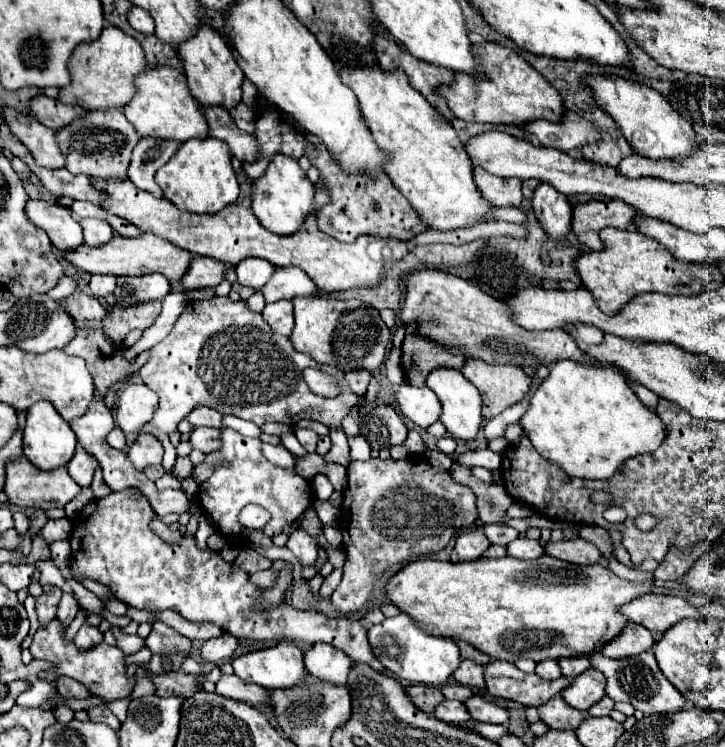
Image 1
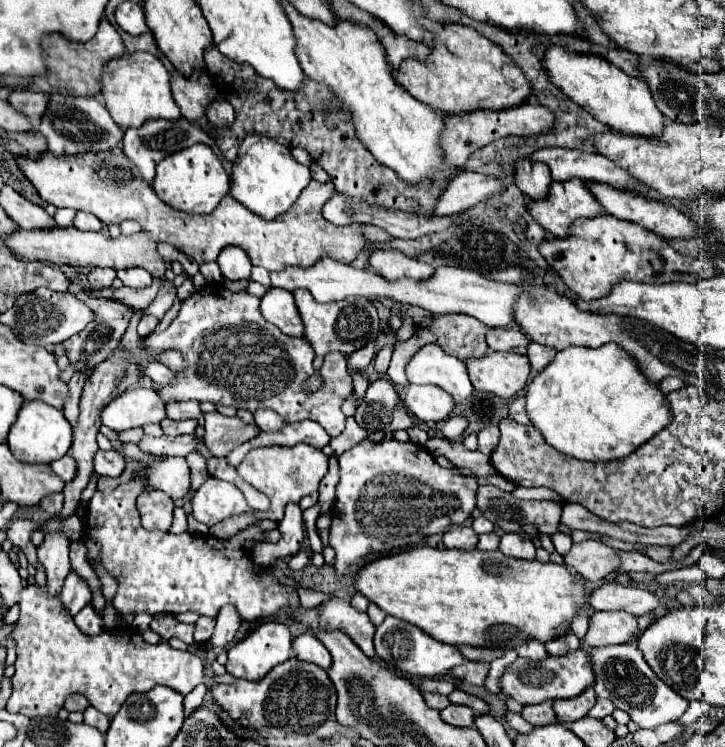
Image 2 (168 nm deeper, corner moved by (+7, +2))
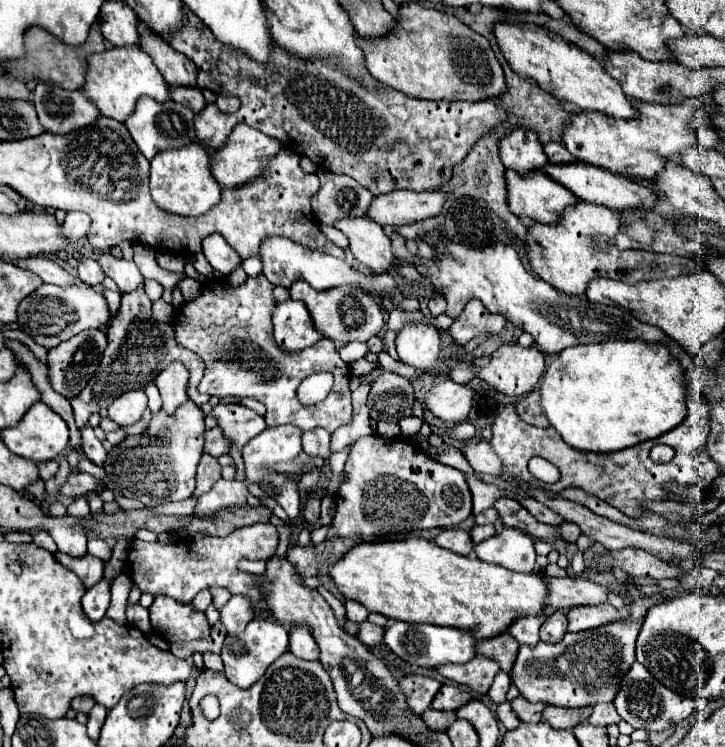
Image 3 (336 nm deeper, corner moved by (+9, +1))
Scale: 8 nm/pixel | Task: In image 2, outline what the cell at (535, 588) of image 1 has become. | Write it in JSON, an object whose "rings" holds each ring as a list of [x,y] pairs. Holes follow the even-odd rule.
{"rings":[[[420,546],[408,552],[380,558],[364,566],[356,574],[356,590],[364,594],[370,602],[378,604],[386,614],[410,622],[436,638],[438,642],[450,646],[480,646],[480,648],[510,648],[528,640],[540,640],[542,644],[566,636],[570,632],[572,620],[578,610],[586,610],[590,616],[590,602],[586,594],[586,580],[578,578],[568,566],[540,560],[518,560],[496,552],[480,550],[446,550]]]}

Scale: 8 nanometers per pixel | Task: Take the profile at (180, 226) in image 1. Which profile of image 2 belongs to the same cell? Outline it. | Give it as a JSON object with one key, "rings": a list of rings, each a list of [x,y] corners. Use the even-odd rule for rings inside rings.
{"rings":[[[116,146],[114,150],[108,152],[100,152],[100,154],[84,154],[84,156],[62,156],[62,158],[54,158],[52,154],[42,154],[38,160],[26,160],[26,158],[18,158],[18,164],[22,168],[22,172],[26,174],[26,178],[34,184],[34,188],[38,190],[38,194],[42,196],[42,200],[46,200],[48,204],[54,204],[58,208],[74,208],[74,210],[86,210],[92,212],[94,216],[98,216],[104,224],[120,224],[122,220],[136,220],[142,230],[150,232],[154,240],[158,242],[168,242],[174,248],[182,250],[186,256],[194,258],[198,264],[204,262],[214,262],[216,256],[226,248],[226,246],[238,246],[242,248],[254,266],[262,266],[266,270],[282,270],[286,266],[300,266],[300,268],[308,268],[314,266],[320,258],[328,256],[334,258],[342,264],[350,264],[358,258],[358,254],[368,246],[366,238],[360,233],[363,225],[359,223],[352,223],[348,226],[334,226],[330,222],[326,222],[322,218],[322,206],[326,204],[328,199],[335,192],[335,187],[332,182],[322,183],[316,180],[310,180],[310,184],[302,190],[300,198],[296,200],[296,204],[288,210],[288,214],[282,214],[276,220],[262,220],[260,216],[252,214],[250,210],[246,210],[240,202],[236,202],[230,194],[226,194],[222,198],[222,202],[216,206],[216,210],[212,214],[200,216],[200,214],[186,214],[180,210],[170,208],[168,204],[164,204],[154,190],[134,172],[128,172],[126,178],[118,180],[118,174],[124,168],[134,168],[124,152],[122,146]]]}

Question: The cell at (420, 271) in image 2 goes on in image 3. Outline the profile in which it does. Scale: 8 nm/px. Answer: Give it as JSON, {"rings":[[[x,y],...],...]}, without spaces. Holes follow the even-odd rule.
{"rings":[[[340,219],[334,223],[338,231],[348,237],[348,249],[352,255],[370,267],[374,273],[386,273],[392,269],[396,257],[390,249],[390,239],[378,223],[370,219]]]}

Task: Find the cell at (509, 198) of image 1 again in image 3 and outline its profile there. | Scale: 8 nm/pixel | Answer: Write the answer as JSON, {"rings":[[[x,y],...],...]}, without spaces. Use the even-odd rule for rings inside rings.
{"rings":[[[392,191],[374,197],[366,217],[374,223],[380,223],[382,227],[408,225],[438,215],[442,211],[444,201],[446,195],[438,191]]]}

